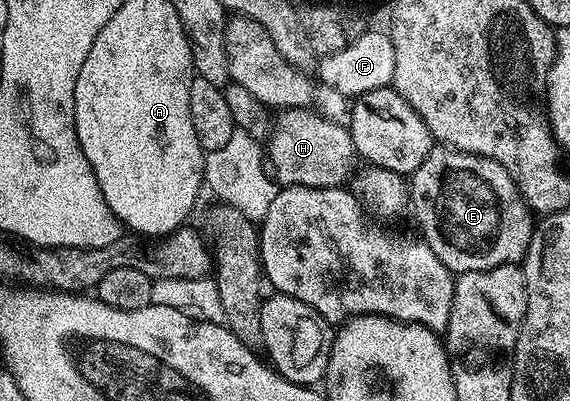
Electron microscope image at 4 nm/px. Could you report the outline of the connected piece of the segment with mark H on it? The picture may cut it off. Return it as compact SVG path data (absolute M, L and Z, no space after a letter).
M292 107L279 115L268 140L268 167L282 187L340 187L351 182L360 156L349 126L341 127L305 107Z

